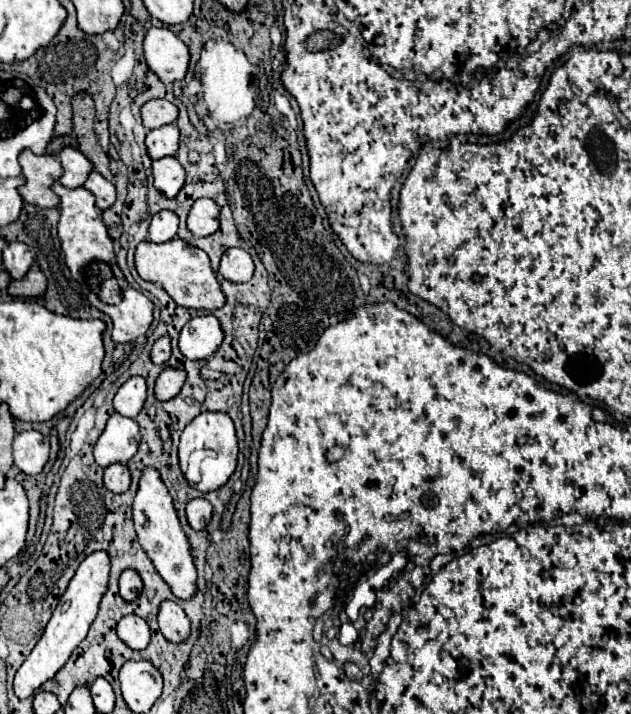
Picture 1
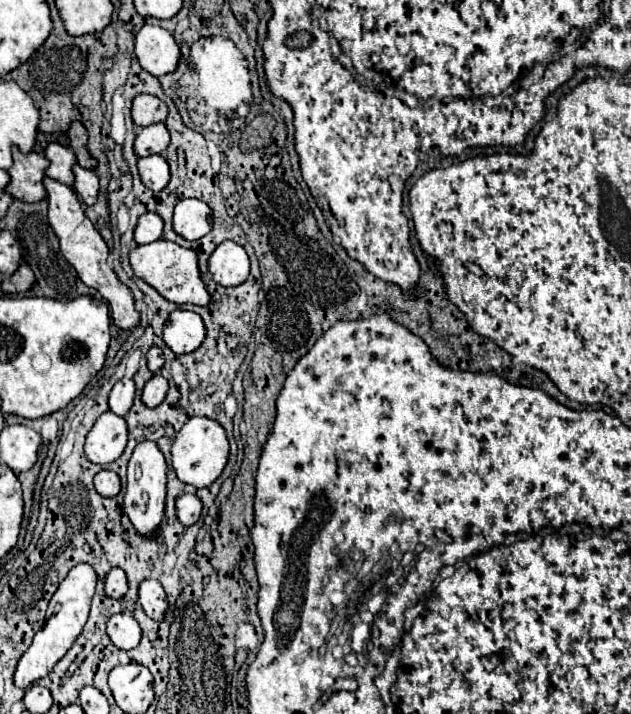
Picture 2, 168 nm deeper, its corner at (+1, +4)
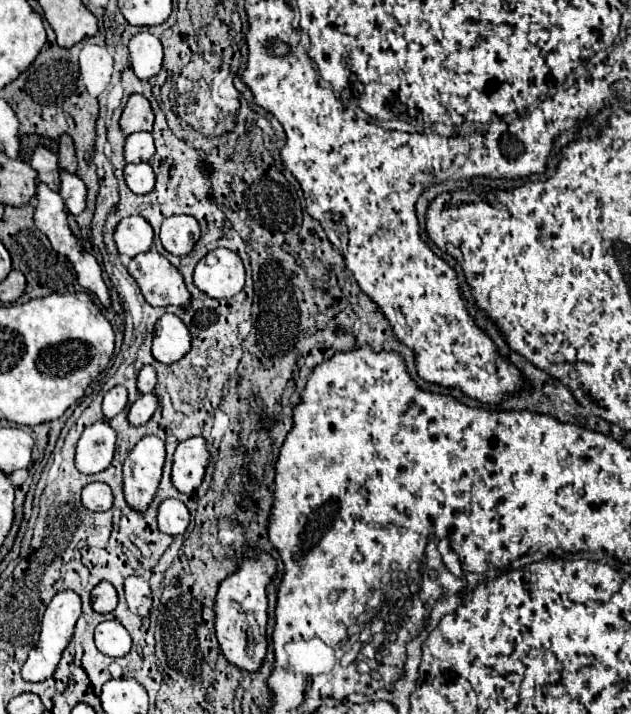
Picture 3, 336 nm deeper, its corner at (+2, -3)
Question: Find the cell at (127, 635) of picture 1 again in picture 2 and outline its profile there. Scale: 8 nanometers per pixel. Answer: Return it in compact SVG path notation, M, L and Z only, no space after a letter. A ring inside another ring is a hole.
M117 613L109 619L107 623L107 633L119 649L133 649L141 641L141 627L133 615L127 613Z

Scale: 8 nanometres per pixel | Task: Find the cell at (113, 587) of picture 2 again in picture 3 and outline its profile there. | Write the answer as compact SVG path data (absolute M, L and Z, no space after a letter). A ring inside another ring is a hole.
M100 582L98 586L94 586L92 590L92 608L98 614L108 614L116 608L118 598L116 598L116 590L110 582Z

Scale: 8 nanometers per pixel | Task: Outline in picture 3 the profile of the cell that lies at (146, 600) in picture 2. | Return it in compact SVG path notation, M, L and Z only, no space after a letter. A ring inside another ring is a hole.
M128 576L124 580L124 592L126 592L126 604L136 616L148 616L152 608L152 596L150 586L140 576Z

